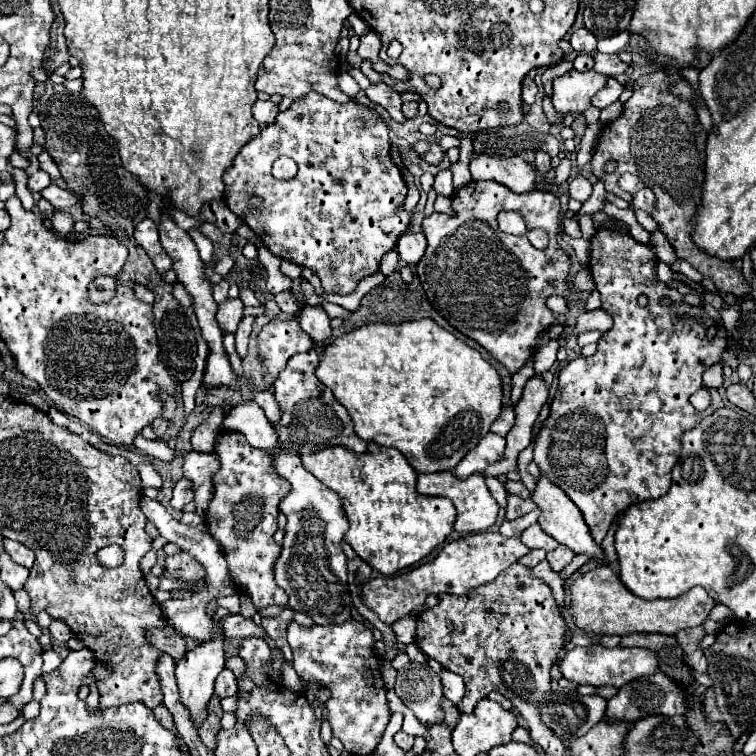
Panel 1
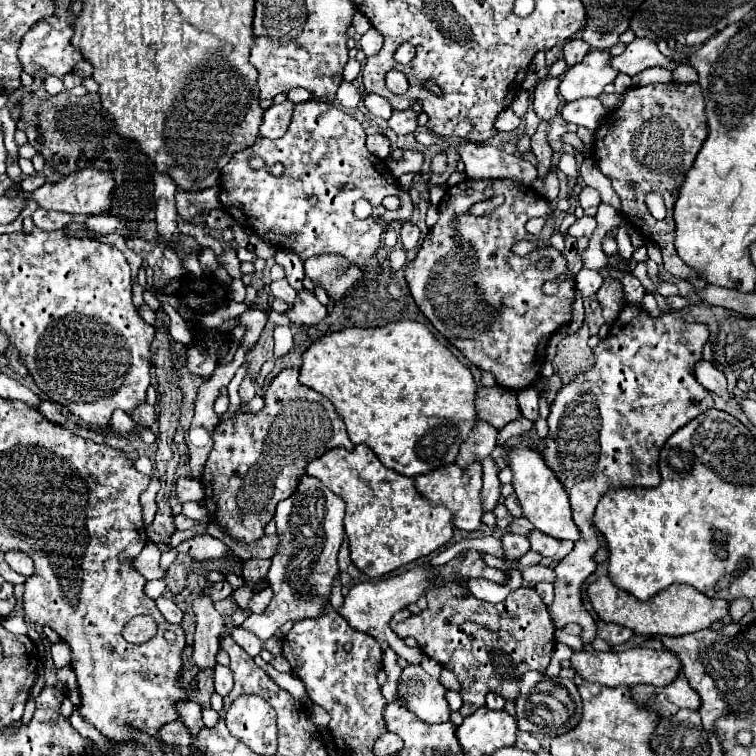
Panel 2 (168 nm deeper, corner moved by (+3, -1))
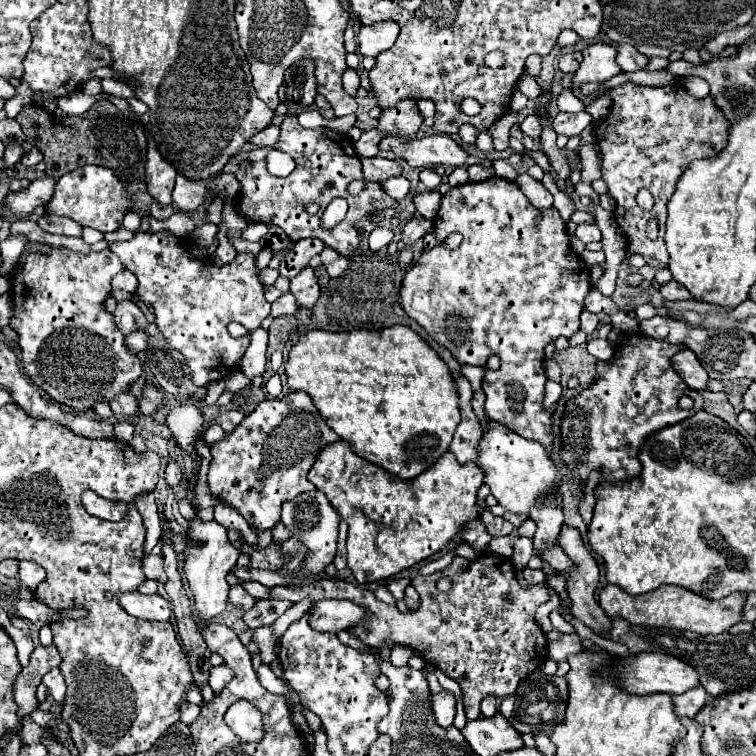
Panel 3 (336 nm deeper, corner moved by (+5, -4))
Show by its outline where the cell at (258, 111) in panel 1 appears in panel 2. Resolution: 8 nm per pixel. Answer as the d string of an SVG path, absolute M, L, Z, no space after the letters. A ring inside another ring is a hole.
M284 101L280 105L272 105L270 109L266 109L264 113L264 121L260 125L260 135L266 139L278 139L286 133L288 125L290 125L290 117L294 111L294 103L292 101Z

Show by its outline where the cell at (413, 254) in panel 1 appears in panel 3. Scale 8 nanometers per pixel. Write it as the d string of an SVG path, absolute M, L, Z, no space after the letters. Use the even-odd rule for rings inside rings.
M410 220L400 234L400 246L412 246L416 240L420 240L424 234L432 232L432 222L430 220Z

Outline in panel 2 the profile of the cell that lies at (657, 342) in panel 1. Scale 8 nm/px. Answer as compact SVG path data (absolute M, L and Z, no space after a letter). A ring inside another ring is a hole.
M624 305L618 319L612 323L610 335L602 339L594 347L596 365L588 369L586 373L574 377L568 385L564 385L554 403L548 417L548 443L542 451L544 461L548 467L556 473L560 483L570 495L572 505L572 517L576 527L580 529L580 539L574 543L574 549L558 561L556 567L556 597L554 603L548 607L548 613L556 627L564 627L566 623L578 623L582 627L580 639L584 645L592 643L596 637L596 625L592 615L584 609L582 603L582 583L596 571L594 553L598 549L596 531L592 527L594 509L600 501L600 497L608 489L620 489L620 487L656 487L660 483L658 473L658 453L664 445L664 441L678 431L682 425L690 423L694 417L704 413L706 409L714 407L712 395L696 381L694 377L694 365L702 361L702 347L708 341L708 327L700 323L684 323L682 317L676 311L662 313L660 317L650 317L642 307L636 305ZM698 399L698 405L692 405L690 401Z

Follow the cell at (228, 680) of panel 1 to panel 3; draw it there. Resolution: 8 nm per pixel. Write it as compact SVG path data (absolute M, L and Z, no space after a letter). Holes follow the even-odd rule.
M226 664L214 666L214 668L210 668L210 682L208 684L214 692L222 692L222 688L232 680L232 676L234 676L234 672L230 672L230 668Z

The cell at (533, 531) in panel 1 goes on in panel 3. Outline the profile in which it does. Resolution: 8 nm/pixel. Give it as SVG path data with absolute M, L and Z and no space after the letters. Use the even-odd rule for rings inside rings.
M554 544L552 548L546 548L542 552L542 560L548 562L556 572L564 572L564 570L568 570L574 564L570 560L570 556L566 556L566 552L562 548L558 548L558 544Z

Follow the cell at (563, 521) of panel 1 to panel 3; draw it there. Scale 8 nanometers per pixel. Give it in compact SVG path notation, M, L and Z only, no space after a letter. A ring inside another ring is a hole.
M490 422L490 428L482 436L478 464L484 468L484 482L490 486L498 504L502 504L508 512L514 514L528 516L530 508L536 506L536 502L552 494L560 494L562 488L560 466L548 456L546 448L536 440L518 436L516 432L500 426L498 422Z

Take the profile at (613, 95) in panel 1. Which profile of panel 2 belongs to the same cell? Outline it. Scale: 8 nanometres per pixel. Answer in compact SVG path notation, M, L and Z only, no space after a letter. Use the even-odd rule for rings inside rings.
M586 97L586 99L580 99L580 101L566 103L562 107L560 115L566 123L582 125L582 127L594 131L594 129L598 129L600 121L604 119L606 109L602 107L602 103L596 97Z

